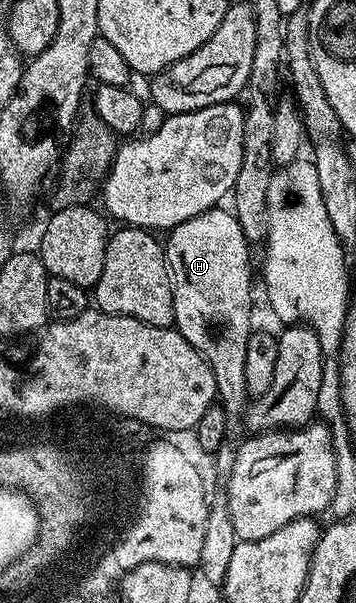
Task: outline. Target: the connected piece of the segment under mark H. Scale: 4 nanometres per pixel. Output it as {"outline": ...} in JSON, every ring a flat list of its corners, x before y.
{"outline":[[220,205,211,207,206,213,198,213,198,217,190,217,190,221,182,221,182,225,178,225,167,232,166,254,168,256,168,270,172,272,172,296,174,297,174,317,172,321,175,330,179,331,182,337,186,337,186,341,190,341,190,345,193,349,195,349,195,351,210,365,210,369,214,373,214,381,216,382,216,399,218,400,219,406,223,407,224,414,228,416,224,440,219,449,214,453,214,467,216,463,217,473,220,474,220,477,227,477,234,465,236,449,240,446,246,435,246,428,242,422,242,416,250,402,250,396,246,389,246,341,250,341,254,330,254,324,252,324,252,263,248,260,250,244,248,239,243,235,242,227,239,221,236,220,235,214,228,209,223,211,222,208,223,206]]}

